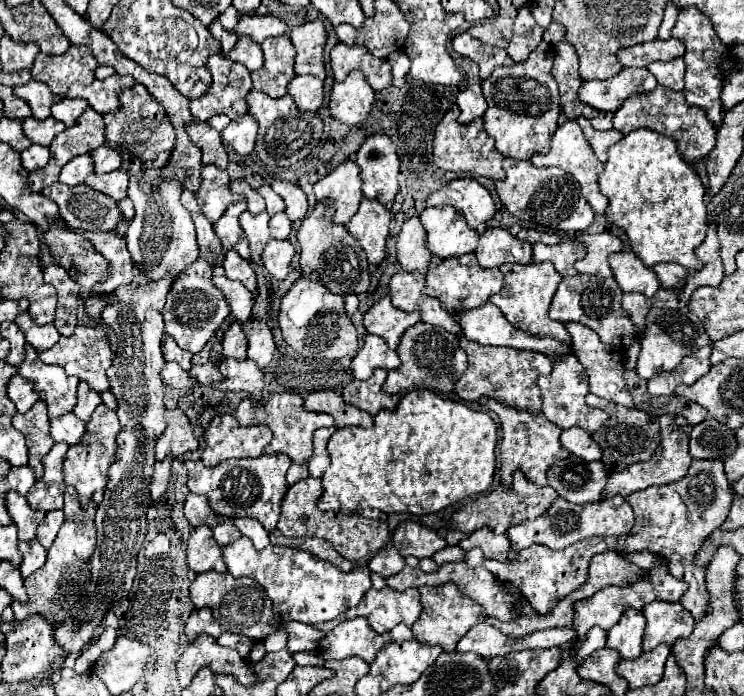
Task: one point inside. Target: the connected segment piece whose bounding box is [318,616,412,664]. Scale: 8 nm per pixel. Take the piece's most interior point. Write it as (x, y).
(353, 637)

